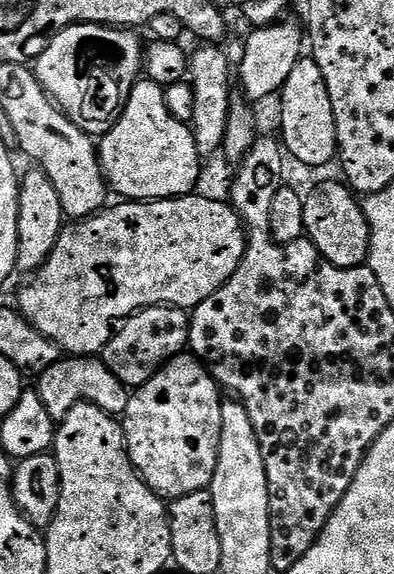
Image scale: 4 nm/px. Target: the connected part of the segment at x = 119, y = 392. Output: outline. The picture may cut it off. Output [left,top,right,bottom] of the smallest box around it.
[34,355,130,422]

